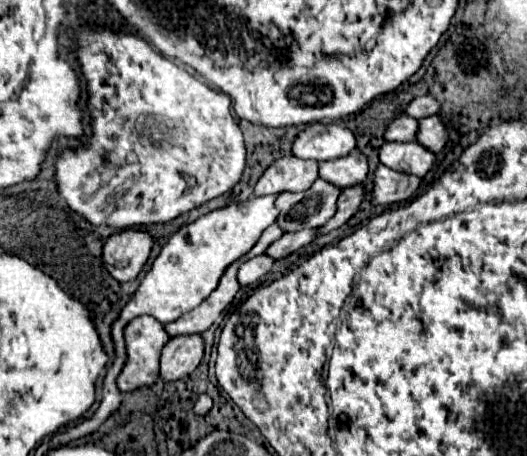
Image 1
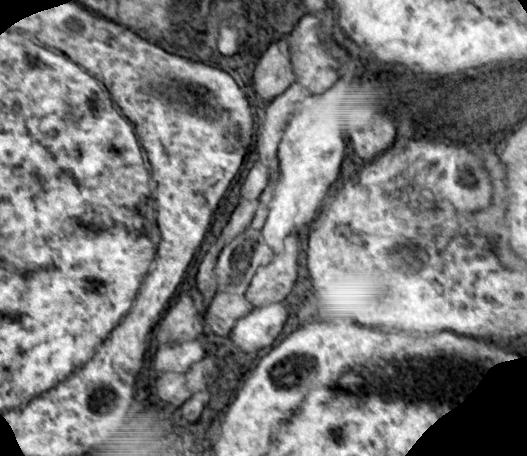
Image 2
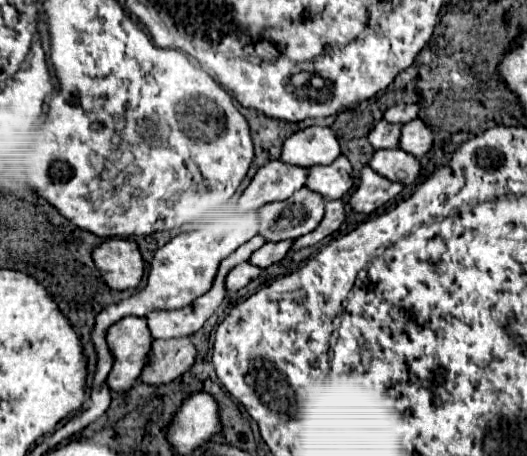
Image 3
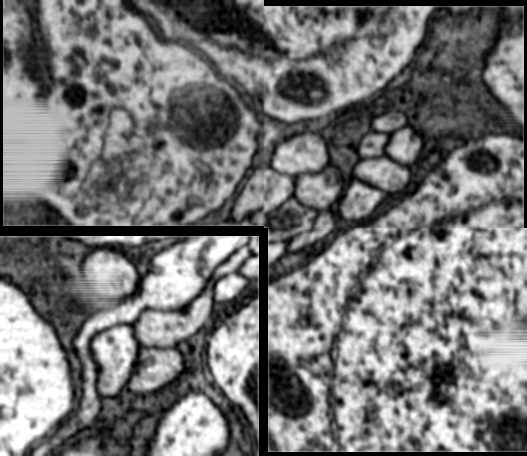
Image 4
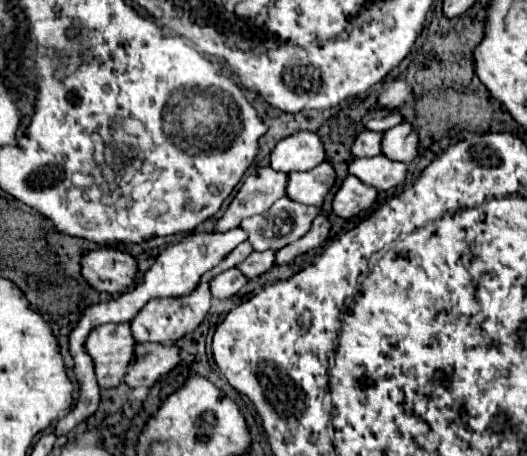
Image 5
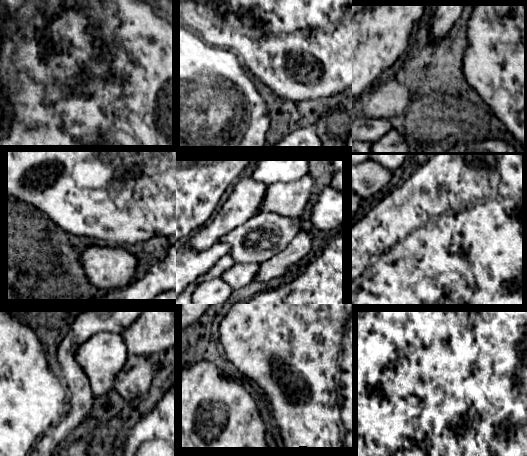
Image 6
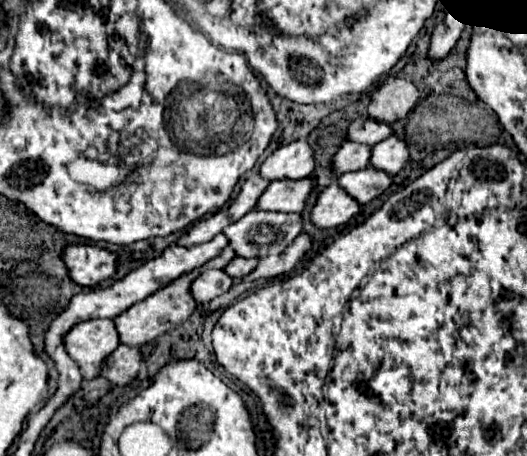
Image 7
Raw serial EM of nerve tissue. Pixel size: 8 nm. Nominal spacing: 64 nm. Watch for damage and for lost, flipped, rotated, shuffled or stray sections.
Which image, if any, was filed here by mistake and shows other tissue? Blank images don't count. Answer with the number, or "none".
none

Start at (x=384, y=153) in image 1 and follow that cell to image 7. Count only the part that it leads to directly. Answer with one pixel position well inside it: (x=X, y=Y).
(x=363, y=186)

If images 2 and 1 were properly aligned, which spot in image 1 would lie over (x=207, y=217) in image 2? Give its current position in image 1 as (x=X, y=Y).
(x=307, y=266)

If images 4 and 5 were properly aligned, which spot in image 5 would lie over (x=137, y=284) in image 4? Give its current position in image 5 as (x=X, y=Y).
(x=142, y=277)

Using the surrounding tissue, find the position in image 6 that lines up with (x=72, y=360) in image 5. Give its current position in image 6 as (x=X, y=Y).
(x=70, y=367)

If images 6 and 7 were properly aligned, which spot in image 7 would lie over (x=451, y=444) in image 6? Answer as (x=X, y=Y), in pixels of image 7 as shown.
(x=434, y=446)

